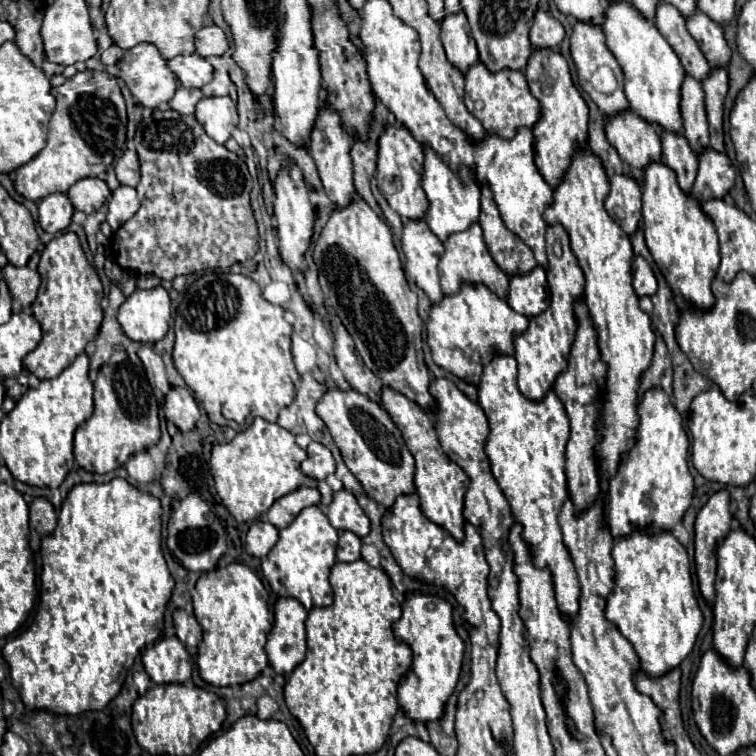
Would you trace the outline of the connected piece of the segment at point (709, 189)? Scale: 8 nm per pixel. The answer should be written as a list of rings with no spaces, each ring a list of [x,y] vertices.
[[[705,148],[699,154],[699,170],[691,194],[705,202],[709,198],[723,198],[735,182],[735,168],[727,154],[713,148]]]

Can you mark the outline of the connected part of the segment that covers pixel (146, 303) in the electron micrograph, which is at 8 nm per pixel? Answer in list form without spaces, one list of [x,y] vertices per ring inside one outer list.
[[[157,286],[151,290],[135,290],[119,308],[117,320],[123,328],[123,332],[141,344],[155,344],[159,340],[165,338],[167,328],[169,328],[169,318],[171,318],[171,302],[169,302],[169,294]]]

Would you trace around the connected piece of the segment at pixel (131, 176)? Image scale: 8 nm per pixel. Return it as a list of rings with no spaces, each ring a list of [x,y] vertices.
[[[127,150],[117,166],[115,166],[115,174],[117,180],[125,186],[137,186],[139,184],[139,160],[137,160],[137,152],[135,150]]]

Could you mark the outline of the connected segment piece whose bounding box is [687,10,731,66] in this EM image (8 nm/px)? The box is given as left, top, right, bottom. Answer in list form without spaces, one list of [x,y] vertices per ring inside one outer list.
[[[695,10],[691,16],[687,16],[687,30],[695,38],[711,66],[727,66],[731,50],[723,38],[721,24],[713,22],[701,10]]]

